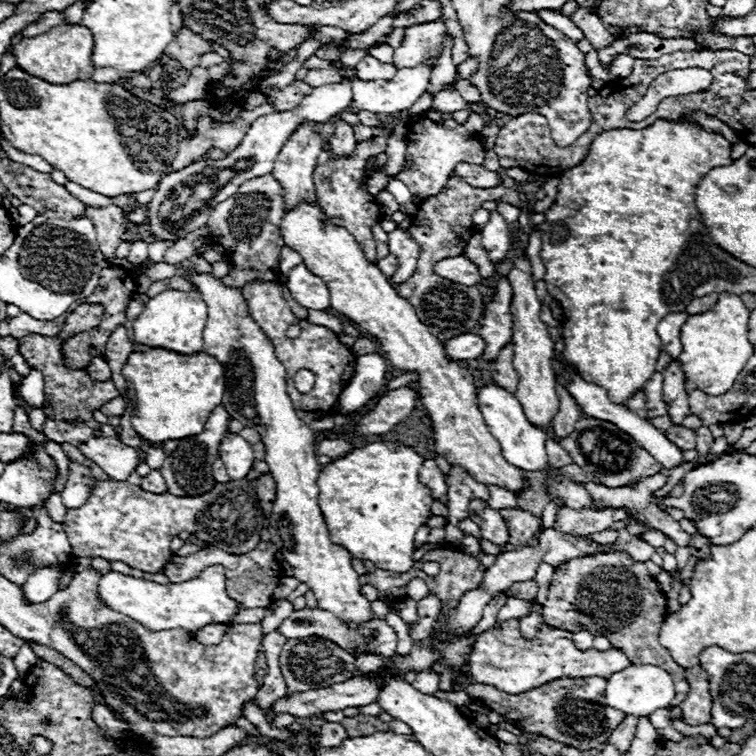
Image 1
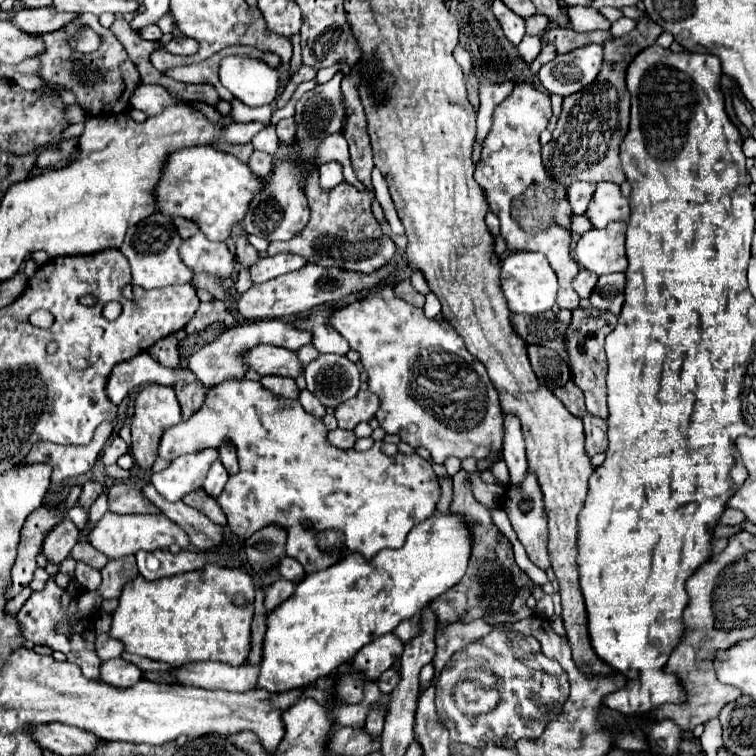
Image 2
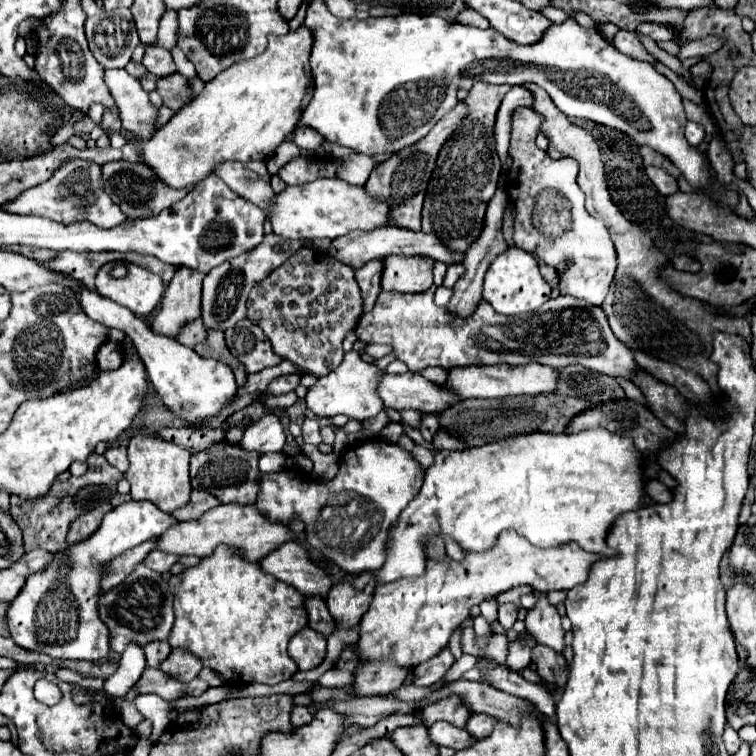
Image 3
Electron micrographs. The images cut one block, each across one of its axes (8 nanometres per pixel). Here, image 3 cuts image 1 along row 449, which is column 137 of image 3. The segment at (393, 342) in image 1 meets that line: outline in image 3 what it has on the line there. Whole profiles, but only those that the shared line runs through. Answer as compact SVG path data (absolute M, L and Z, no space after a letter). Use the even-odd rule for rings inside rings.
M156 434L134 436L128 444L130 468L126 472L126 480L132 486L130 496L134 500L150 500L162 512L168 512L168 514L176 508L182 508L188 502L190 490L192 490L190 476L188 476L190 454L192 454L190 450L184 450L182 446L166 442Z

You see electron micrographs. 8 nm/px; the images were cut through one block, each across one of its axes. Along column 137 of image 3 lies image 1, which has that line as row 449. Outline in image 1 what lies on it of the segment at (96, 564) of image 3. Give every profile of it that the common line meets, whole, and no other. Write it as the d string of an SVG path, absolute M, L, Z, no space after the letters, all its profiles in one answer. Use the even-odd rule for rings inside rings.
M482 386L478 392L478 406L484 416L484 422L490 430L490 434L500 442L502 456L508 464L518 466L522 470L550 470L548 468L548 454L546 454L546 434L528 422L520 402L514 398L514 394L498 388L498 386Z

